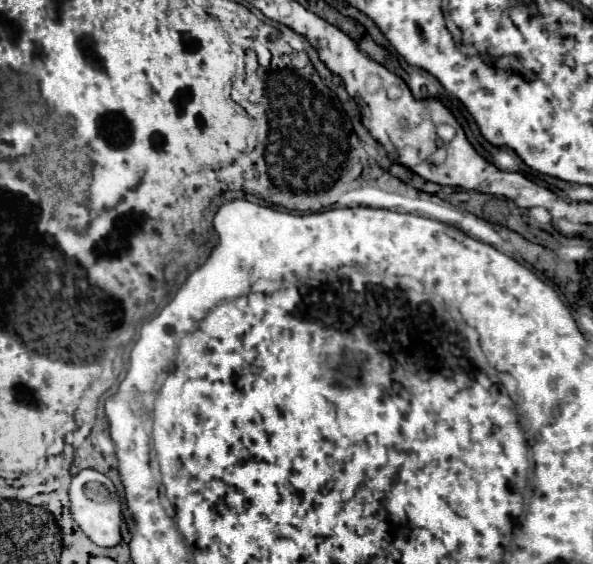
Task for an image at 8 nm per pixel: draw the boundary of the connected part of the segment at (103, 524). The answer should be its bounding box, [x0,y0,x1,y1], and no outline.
[68,469,122,547]

